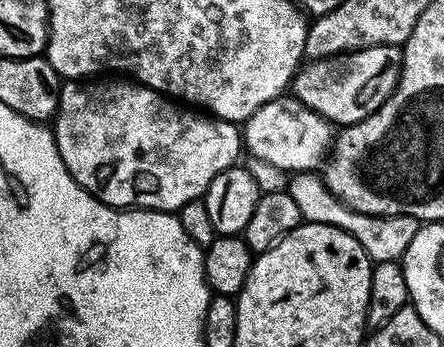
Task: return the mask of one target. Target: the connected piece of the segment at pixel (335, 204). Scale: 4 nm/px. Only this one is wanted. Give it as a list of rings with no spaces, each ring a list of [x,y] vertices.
[[[311,172],[294,173],[289,179],[288,192],[295,204],[298,205],[304,221],[323,223],[347,231],[351,237],[359,241],[360,246],[367,252],[370,261],[375,264],[402,259],[411,244],[411,240],[415,238],[421,227],[420,219],[411,217],[409,214],[395,217],[375,217],[373,214],[357,213],[343,205],[326,188],[324,181]]]

